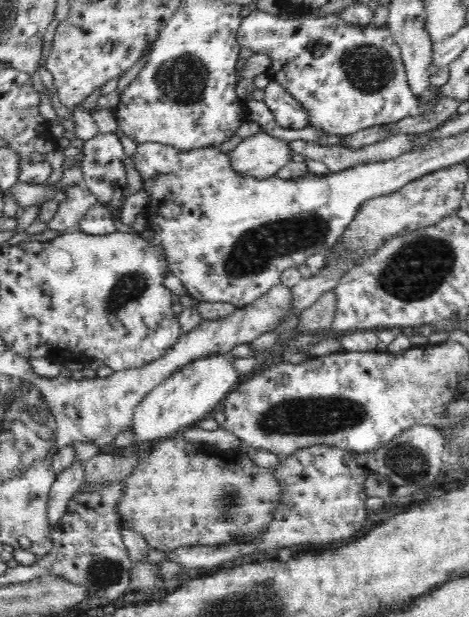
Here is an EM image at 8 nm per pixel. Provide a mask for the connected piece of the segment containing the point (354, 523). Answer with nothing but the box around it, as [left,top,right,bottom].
[249,445,369,548]

